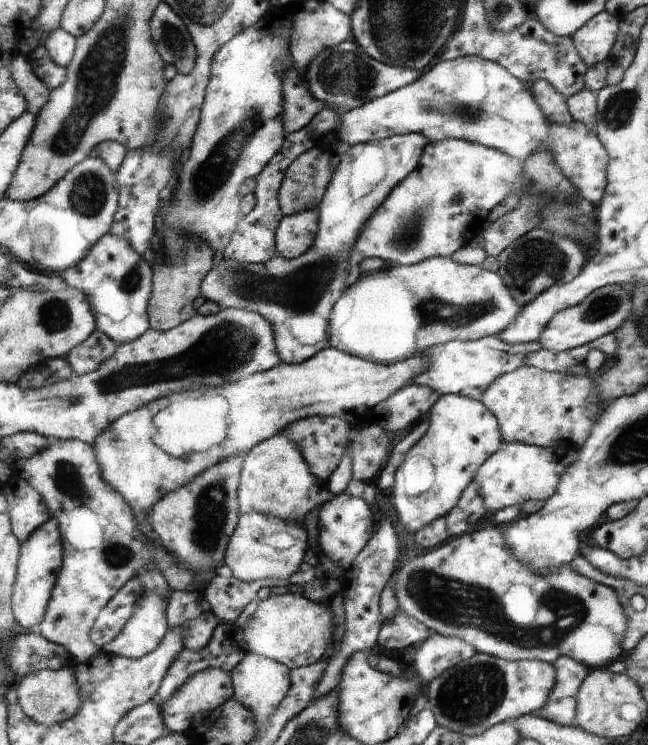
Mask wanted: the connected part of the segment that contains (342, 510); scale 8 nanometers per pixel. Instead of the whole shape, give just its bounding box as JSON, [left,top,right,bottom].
[318,494,374,570]

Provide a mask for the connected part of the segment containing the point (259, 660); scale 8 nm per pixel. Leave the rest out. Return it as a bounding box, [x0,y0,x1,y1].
[230,653,292,728]

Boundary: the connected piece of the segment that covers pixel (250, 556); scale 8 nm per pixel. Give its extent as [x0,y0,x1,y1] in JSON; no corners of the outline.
[224,514,308,584]

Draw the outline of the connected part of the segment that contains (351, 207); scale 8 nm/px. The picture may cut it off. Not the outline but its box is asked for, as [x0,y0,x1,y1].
[201,134,429,364]

